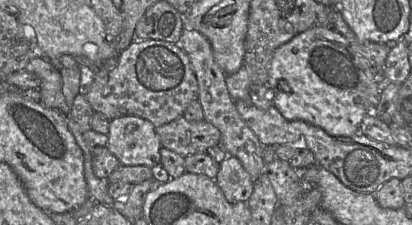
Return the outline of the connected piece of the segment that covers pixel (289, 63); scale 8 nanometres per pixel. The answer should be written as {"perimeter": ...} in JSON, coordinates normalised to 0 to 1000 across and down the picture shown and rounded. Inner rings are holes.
{"perimeter":[[[757,120],[718,160],[706,178],[675,209],[658,262],[653,347],[648,364],[648,391],[663,400],[665,422],[660,440],[660,471],[697,533],[728,533],[767,564],[784,573],[794,596],[813,609],[852,609],[871,596],[874,551],[886,511],[891,511],[888,484],[876,458],[876,422],[886,391],[905,356],[905,298],[891,271],[881,271],[850,231],[847,187],[837,164],[823,151],[806,124],[786,120]]]}

